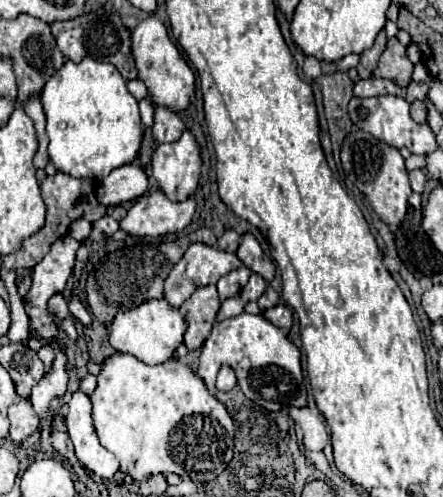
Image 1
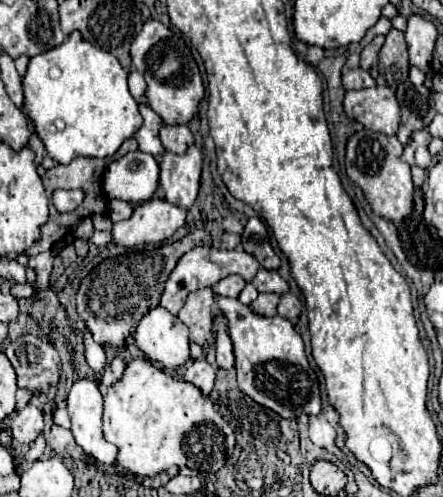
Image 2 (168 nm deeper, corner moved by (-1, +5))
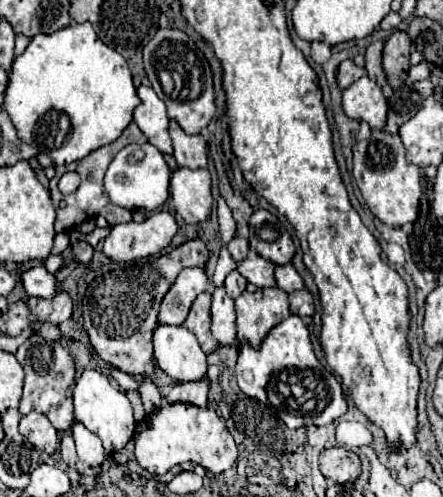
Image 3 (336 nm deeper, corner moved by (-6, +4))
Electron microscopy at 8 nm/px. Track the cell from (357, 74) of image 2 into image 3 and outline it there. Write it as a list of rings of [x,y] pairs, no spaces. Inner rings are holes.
[[[351,59],[341,61],[337,67],[337,85],[341,89],[347,89],[355,79],[359,79],[361,75],[365,75],[365,69],[359,69]]]

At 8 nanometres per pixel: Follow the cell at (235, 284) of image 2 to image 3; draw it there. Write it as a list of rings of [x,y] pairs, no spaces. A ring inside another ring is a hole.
[[[235,269],[235,271],[231,271],[229,275],[227,275],[227,279],[225,279],[225,291],[227,291],[227,295],[231,295],[233,299],[237,299],[243,291],[245,291],[245,285],[247,285],[247,279]]]

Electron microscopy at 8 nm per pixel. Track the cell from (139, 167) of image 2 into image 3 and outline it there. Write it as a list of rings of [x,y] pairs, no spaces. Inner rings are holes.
[[[133,143],[123,147],[111,161],[105,173],[105,190],[109,193],[109,199],[119,207],[153,211],[167,201],[169,179],[171,179],[171,171],[163,153],[157,151],[157,147],[153,147],[151,143],[143,143],[143,145]]]

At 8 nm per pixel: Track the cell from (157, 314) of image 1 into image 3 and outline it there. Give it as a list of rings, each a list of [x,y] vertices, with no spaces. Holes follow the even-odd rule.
[[[159,325],[153,335],[155,359],[175,383],[201,381],[207,375],[207,355],[201,351],[197,337],[185,327]]]

